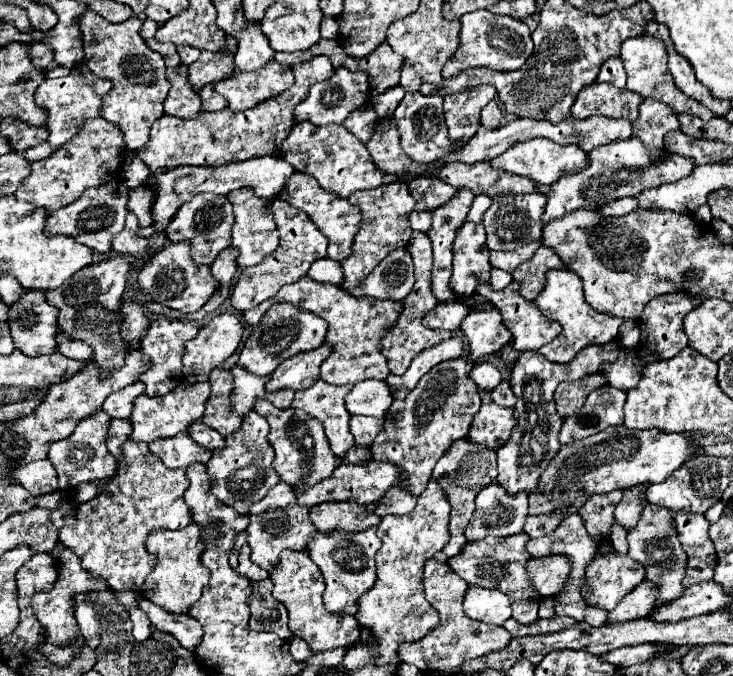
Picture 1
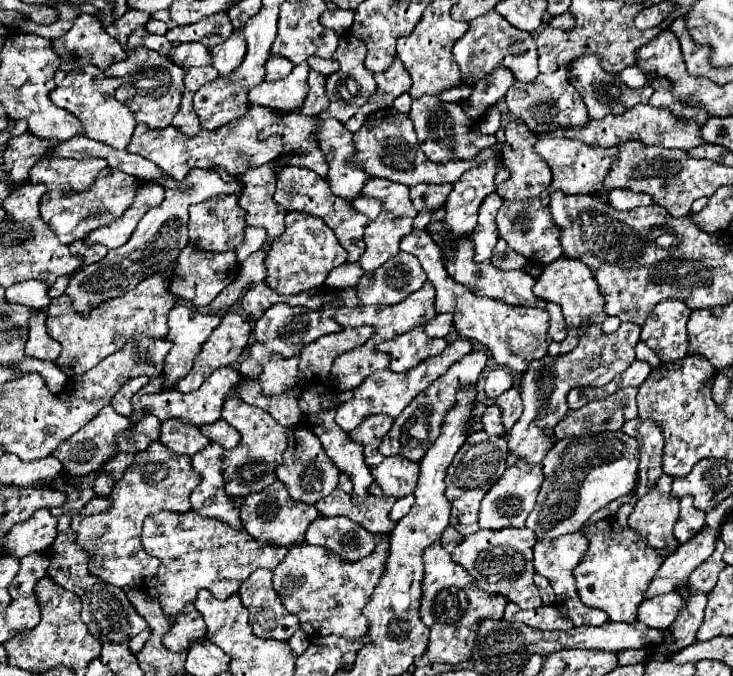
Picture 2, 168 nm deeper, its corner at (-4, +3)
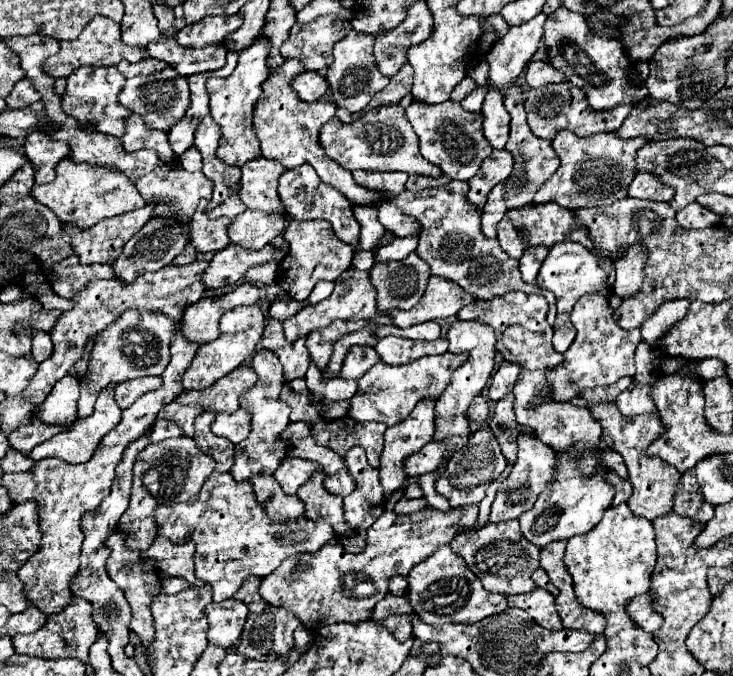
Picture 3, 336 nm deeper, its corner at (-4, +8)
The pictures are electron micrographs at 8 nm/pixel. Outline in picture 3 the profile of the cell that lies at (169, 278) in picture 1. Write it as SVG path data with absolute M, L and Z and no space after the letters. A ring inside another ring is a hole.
M230 244L228 248L212 256L212 260L208 262L208 268L204 270L202 284L206 290L214 292L220 288L222 292L232 284L236 284L250 266L270 262L270 260L280 262L284 256L286 256L284 252L276 252L270 244L264 246L262 250L246 250L236 244Z

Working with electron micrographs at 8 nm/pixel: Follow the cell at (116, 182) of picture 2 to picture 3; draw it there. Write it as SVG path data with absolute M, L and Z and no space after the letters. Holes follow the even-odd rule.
M70 156L56 166L56 178L50 184L34 184L32 196L48 206L64 224L76 228L90 228L102 218L110 218L128 210L142 208L146 200L136 192L132 180L128 180L116 168L104 168L104 164L76 164Z

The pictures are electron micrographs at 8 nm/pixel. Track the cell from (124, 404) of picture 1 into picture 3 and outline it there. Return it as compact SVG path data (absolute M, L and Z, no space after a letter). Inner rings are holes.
M146 376L140 380L128 380L116 386L116 402L120 408L128 408L134 404L142 394L160 388L160 376Z

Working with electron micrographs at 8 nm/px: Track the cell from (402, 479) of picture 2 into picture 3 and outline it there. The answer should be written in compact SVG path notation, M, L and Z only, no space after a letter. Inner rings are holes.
M450 438L444 444L428 442L420 452L416 452L416 454L408 456L408 460L404 460L404 470L410 478L432 472L432 470L438 468L438 464L444 460L444 456L454 454L466 442L468 442L468 438Z

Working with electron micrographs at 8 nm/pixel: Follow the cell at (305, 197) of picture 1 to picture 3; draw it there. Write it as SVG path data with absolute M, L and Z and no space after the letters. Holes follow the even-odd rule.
M308 164L294 168L294 170L286 170L280 176L280 184L278 184L278 196L286 208L286 212L290 214L290 218L296 220L314 220L314 218L322 218L328 220L334 228L334 234L348 246L352 246L354 250L358 250L358 240L360 240L360 224L356 224L356 218L352 214L352 202L348 202L336 188L324 184L316 172L312 172L312 168L308 168Z

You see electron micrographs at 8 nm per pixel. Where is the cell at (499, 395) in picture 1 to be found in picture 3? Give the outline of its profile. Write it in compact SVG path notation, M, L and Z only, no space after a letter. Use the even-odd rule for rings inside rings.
M510 392L508 396L504 396L504 400L496 402L494 408L494 416L488 424L496 436L496 440L500 442L502 454L506 456L508 462L514 464L516 460L516 438L518 438L518 424L516 424L516 416L514 416L514 394Z

